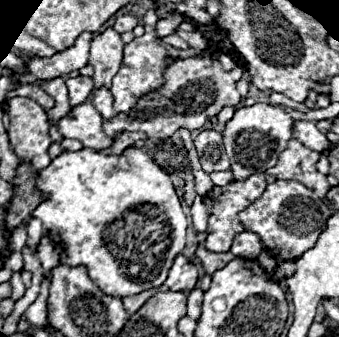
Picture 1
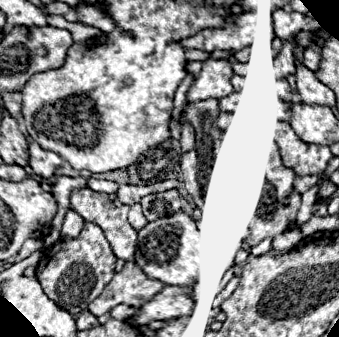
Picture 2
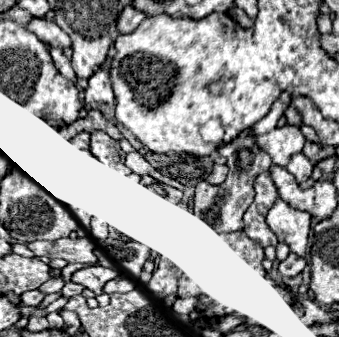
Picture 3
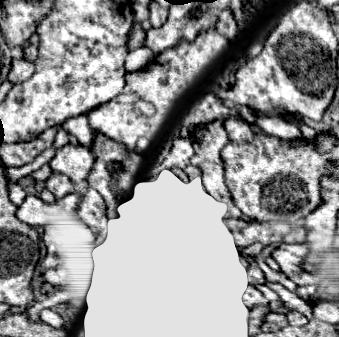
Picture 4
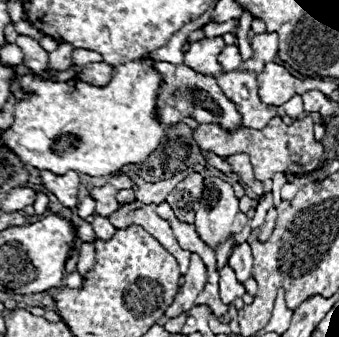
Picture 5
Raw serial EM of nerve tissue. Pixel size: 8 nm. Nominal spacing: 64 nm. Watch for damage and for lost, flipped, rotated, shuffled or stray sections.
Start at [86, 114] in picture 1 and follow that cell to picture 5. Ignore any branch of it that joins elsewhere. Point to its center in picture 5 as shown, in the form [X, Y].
[203, 56]

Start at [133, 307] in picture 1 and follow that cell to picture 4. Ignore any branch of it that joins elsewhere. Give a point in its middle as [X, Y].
[225, 23]

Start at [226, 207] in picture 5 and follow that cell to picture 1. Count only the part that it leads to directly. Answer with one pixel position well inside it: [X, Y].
[254, 136]

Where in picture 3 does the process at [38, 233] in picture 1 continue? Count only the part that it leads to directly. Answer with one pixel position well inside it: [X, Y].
[247, 0]

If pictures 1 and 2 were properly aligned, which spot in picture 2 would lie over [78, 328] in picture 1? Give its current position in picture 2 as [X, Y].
[1, 52]

